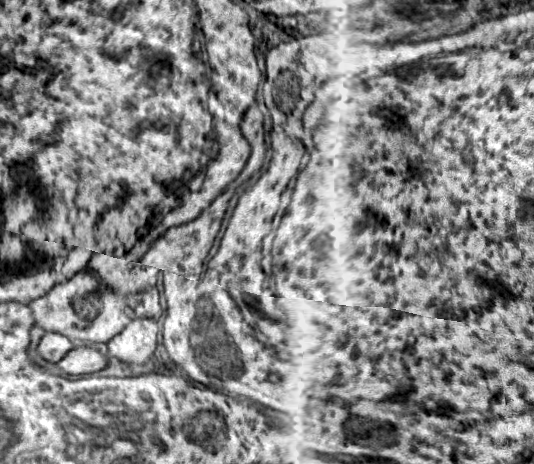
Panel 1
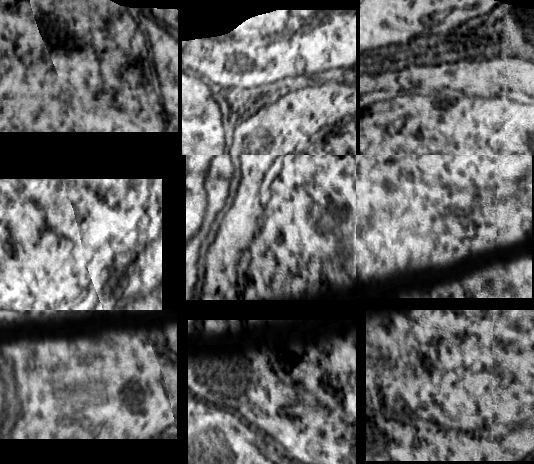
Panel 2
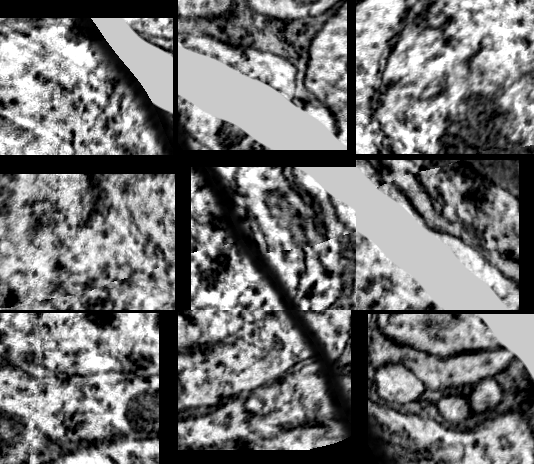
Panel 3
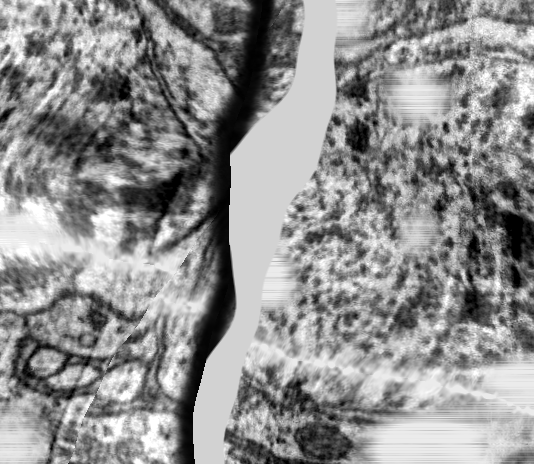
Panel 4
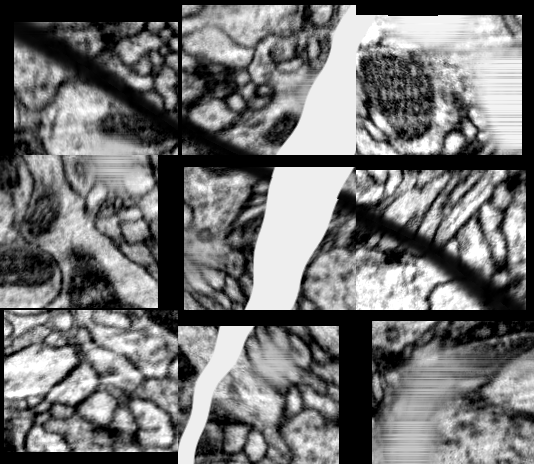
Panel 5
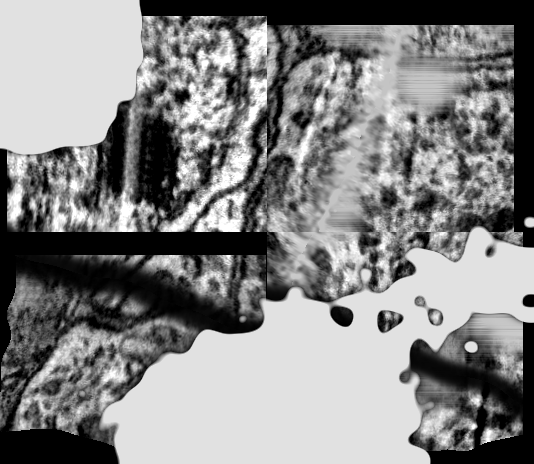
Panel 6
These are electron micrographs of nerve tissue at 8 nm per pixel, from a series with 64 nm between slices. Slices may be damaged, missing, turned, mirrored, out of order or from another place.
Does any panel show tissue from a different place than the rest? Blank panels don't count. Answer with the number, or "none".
5

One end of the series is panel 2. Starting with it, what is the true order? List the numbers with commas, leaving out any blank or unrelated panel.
2, 1, 4, 3, 6

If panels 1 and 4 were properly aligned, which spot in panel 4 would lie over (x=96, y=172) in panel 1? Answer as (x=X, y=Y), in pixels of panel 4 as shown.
(x=31, y=199)

